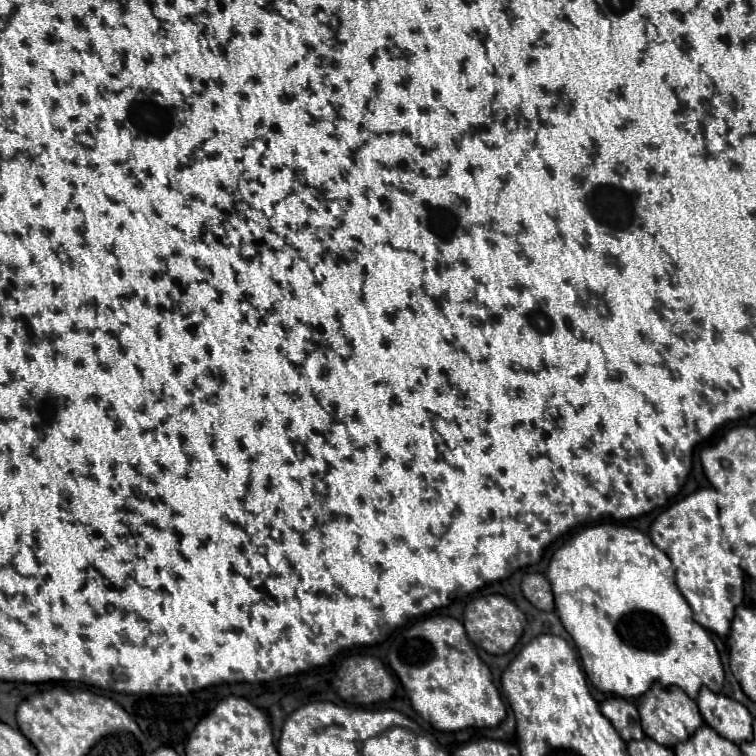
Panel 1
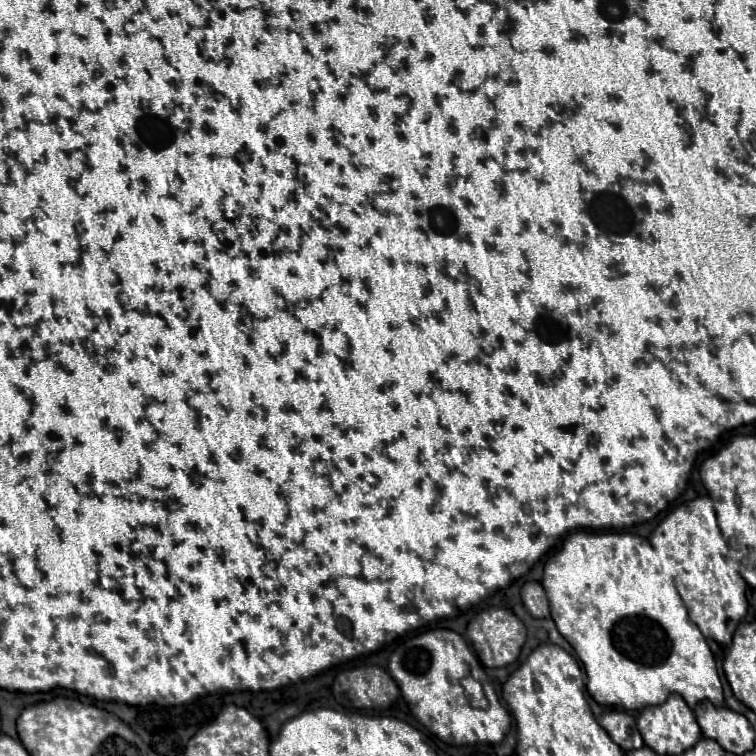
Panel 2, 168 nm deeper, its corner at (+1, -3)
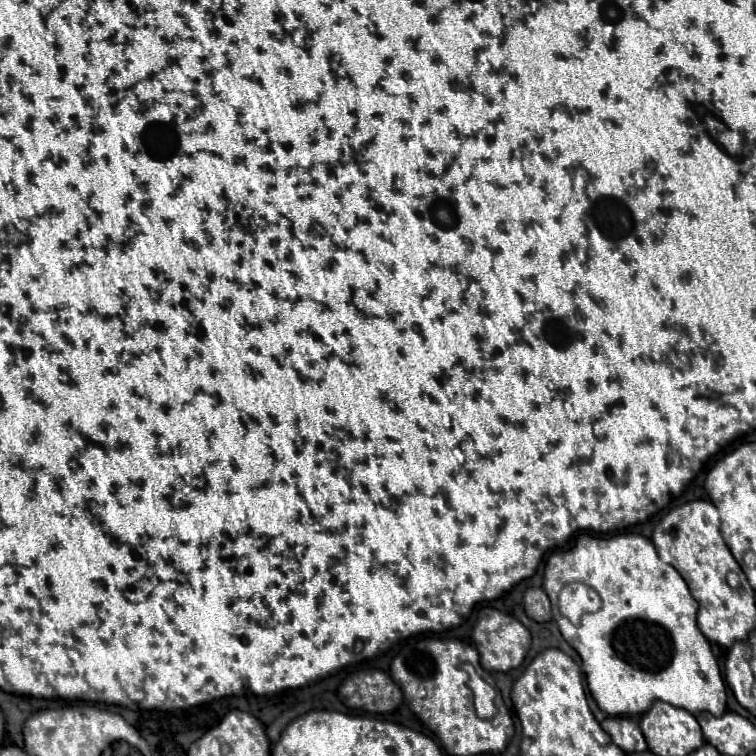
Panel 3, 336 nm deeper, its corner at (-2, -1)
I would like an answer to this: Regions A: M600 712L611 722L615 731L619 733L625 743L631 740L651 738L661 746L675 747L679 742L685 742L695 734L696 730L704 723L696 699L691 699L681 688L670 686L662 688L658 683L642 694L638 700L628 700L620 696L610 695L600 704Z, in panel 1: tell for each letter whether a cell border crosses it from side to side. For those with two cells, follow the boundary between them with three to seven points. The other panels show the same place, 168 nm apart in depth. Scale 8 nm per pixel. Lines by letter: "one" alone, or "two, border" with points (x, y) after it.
A: two, border (635, 702), (640, 726), (646, 737)

